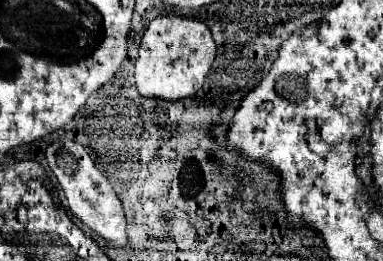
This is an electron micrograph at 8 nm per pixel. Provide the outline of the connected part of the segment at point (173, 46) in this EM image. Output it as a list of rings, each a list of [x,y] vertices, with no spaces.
[[[158,16],[154,18],[140,42],[140,52],[136,58],[136,86],[144,98],[178,102],[192,98],[204,84],[210,66],[216,58],[216,44],[212,40],[210,28],[194,18],[184,16]]]

